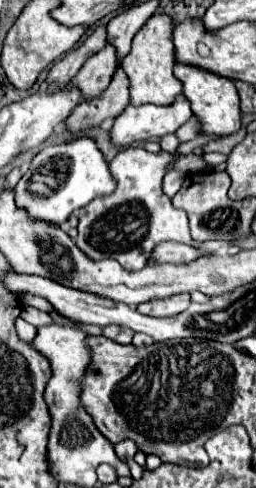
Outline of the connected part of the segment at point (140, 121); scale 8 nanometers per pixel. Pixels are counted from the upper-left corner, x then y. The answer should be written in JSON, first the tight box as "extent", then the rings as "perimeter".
{"extent":[111,95,191,149],"perimeter":[[[183,95],[171,107],[159,105],[127,105],[111,127],[111,143],[119,149],[131,147],[139,141],[161,139],[167,133],[177,131],[185,121],[191,119],[191,107]]]}

